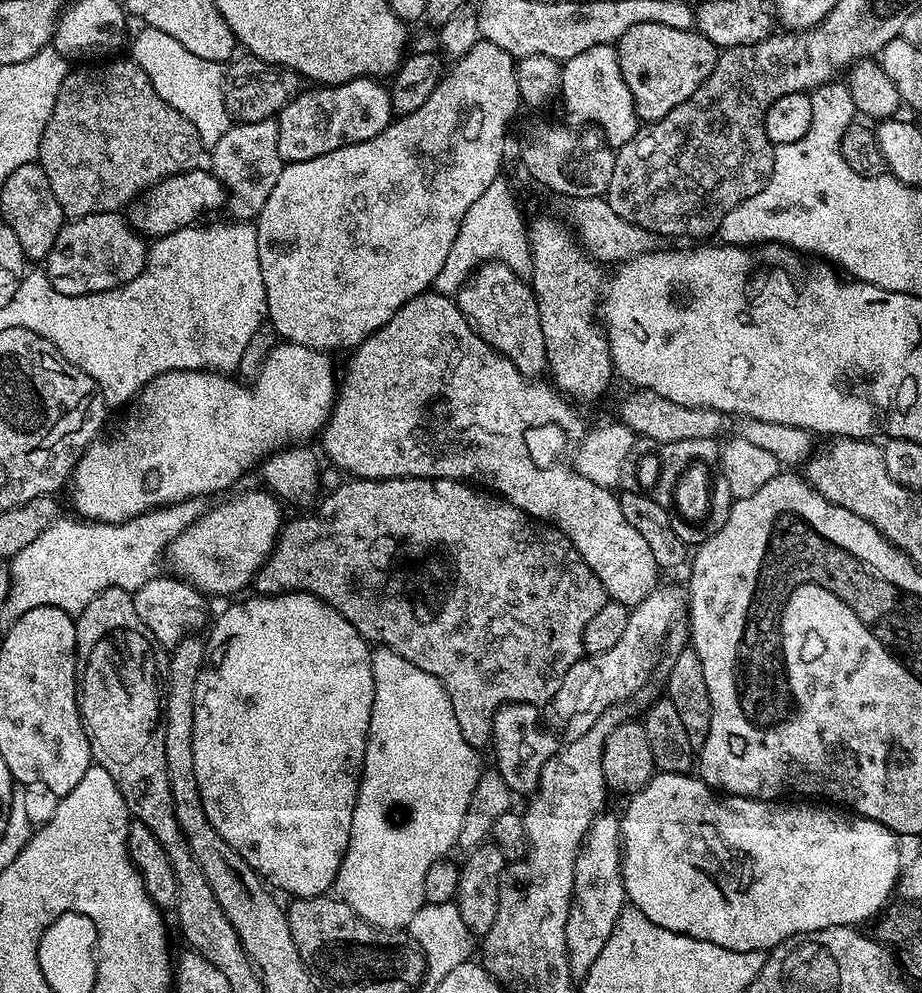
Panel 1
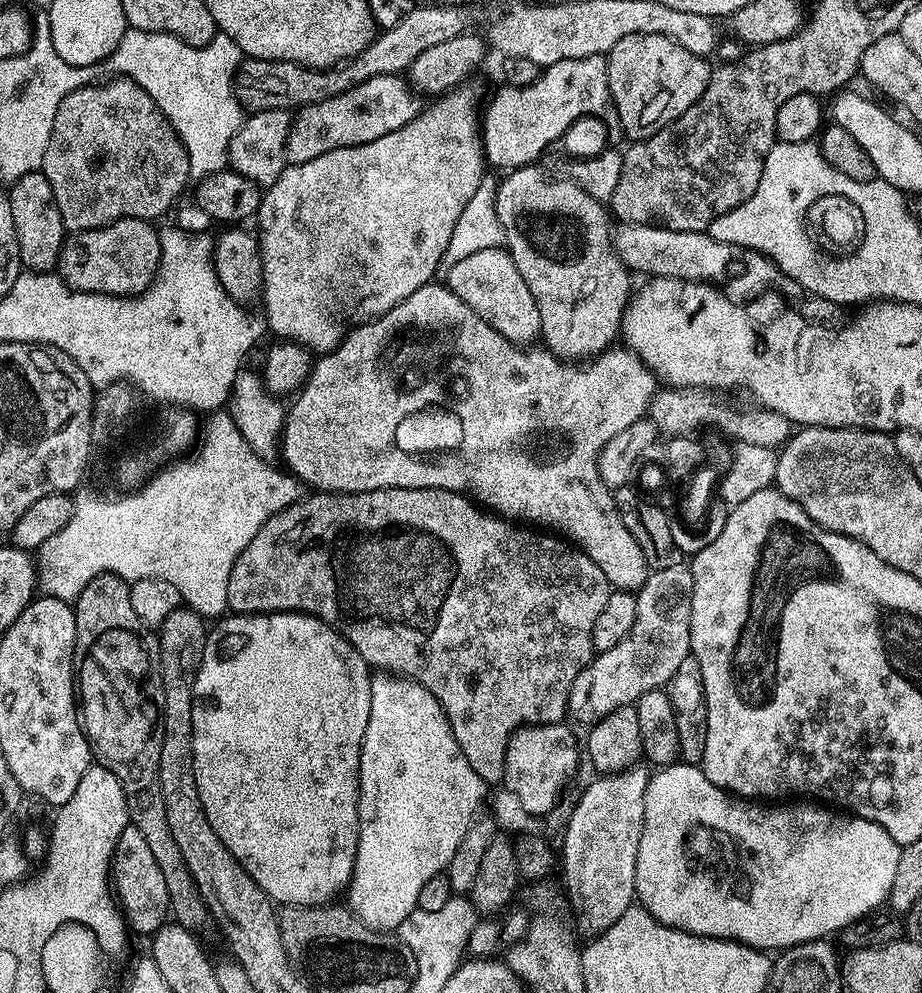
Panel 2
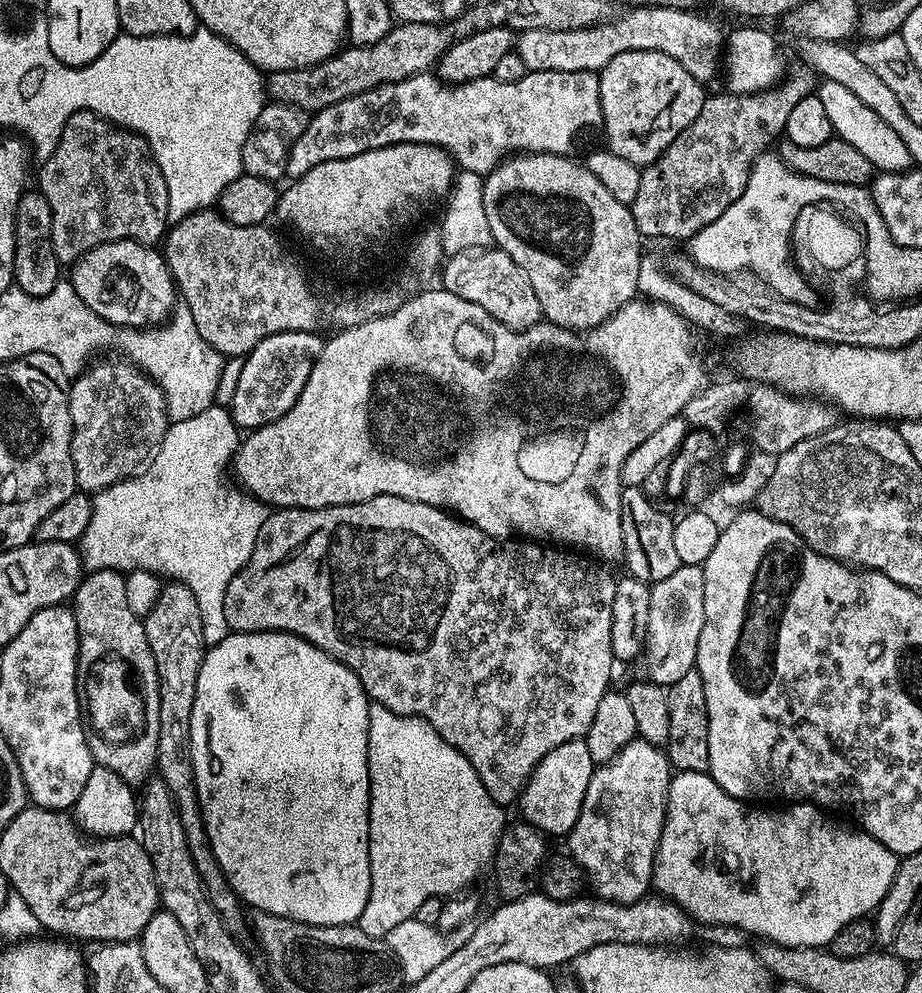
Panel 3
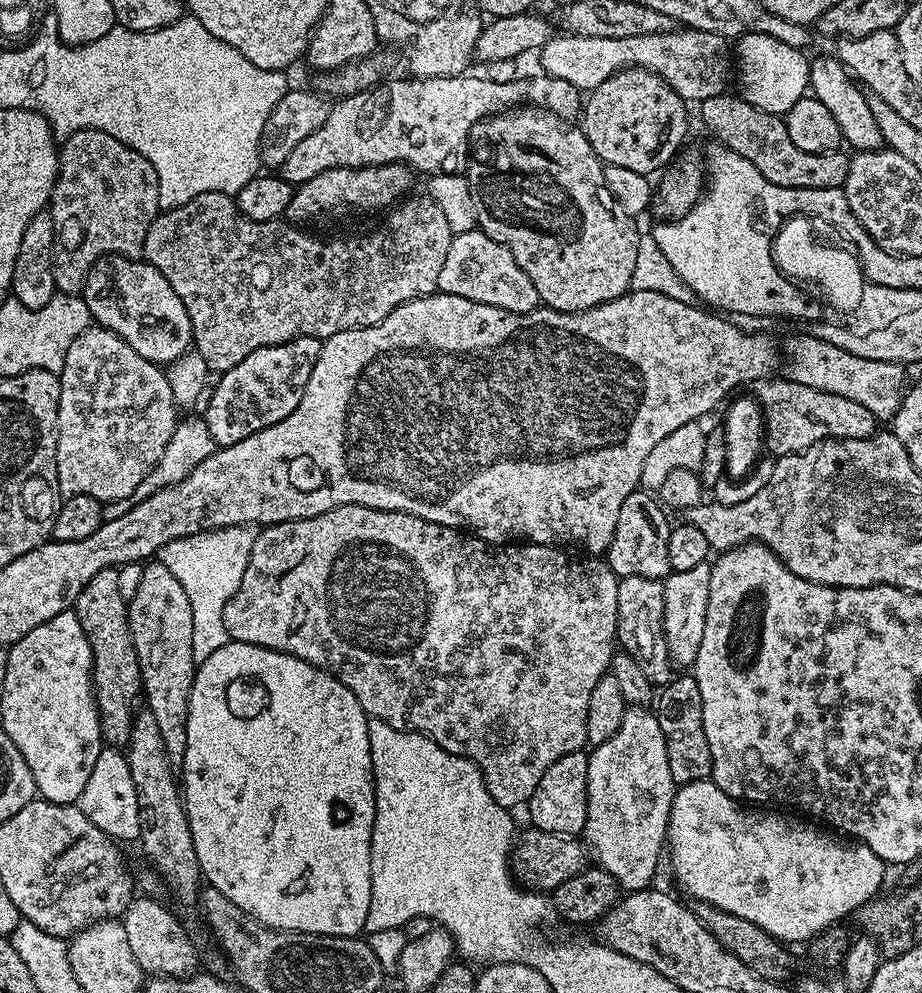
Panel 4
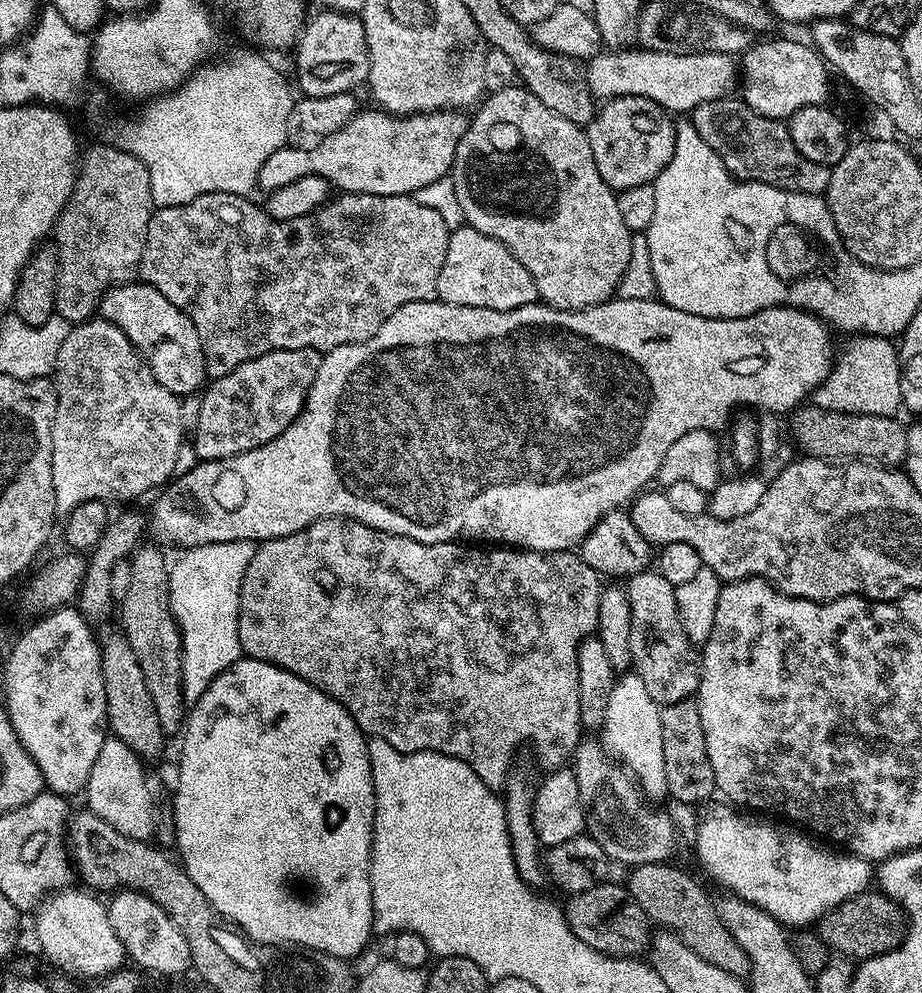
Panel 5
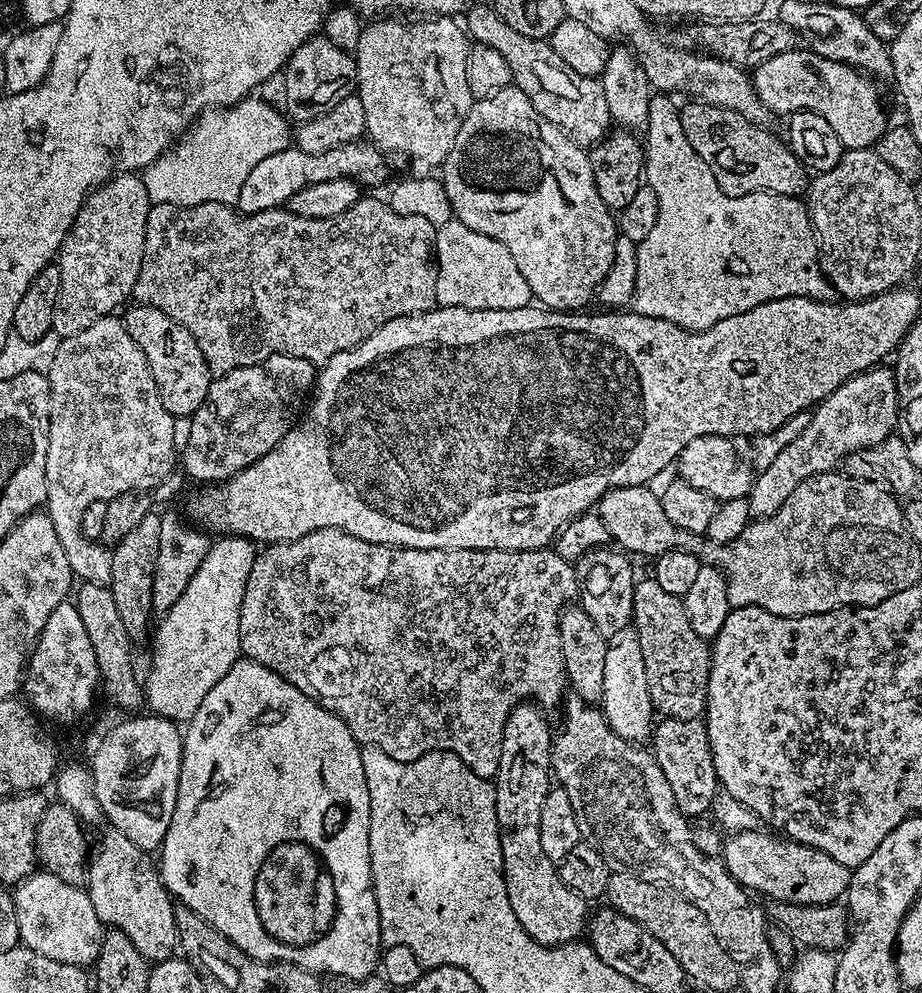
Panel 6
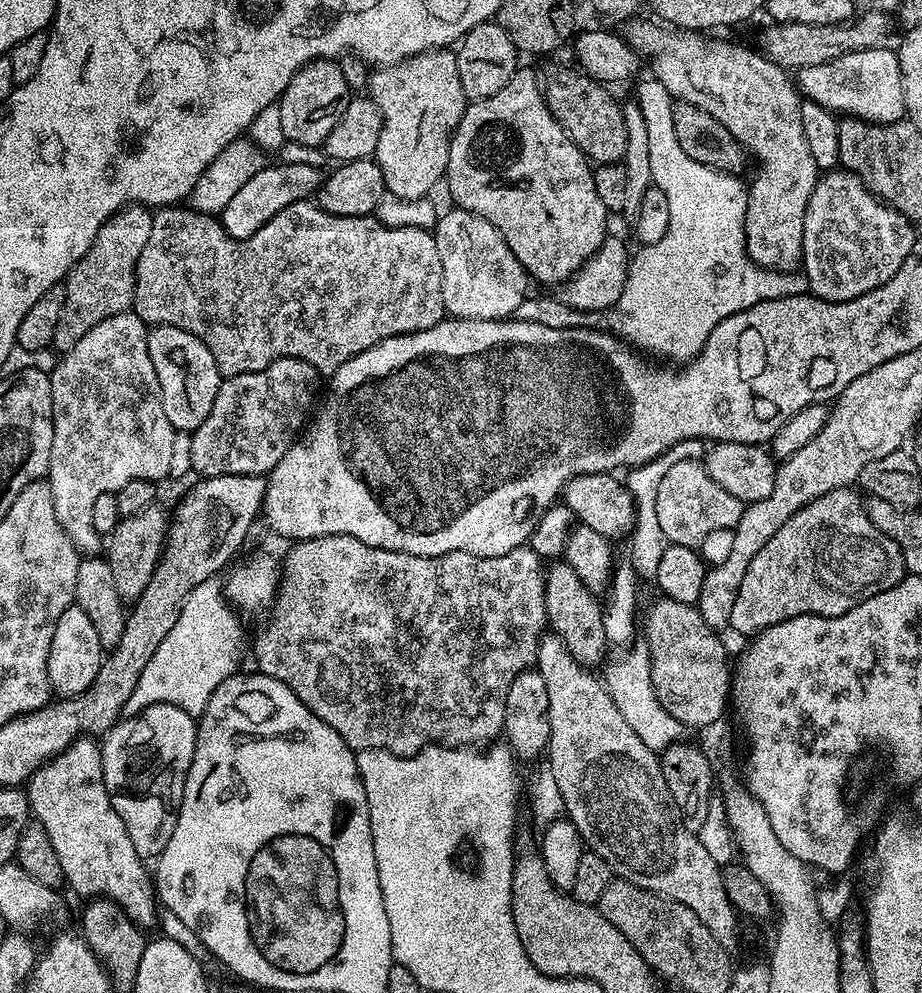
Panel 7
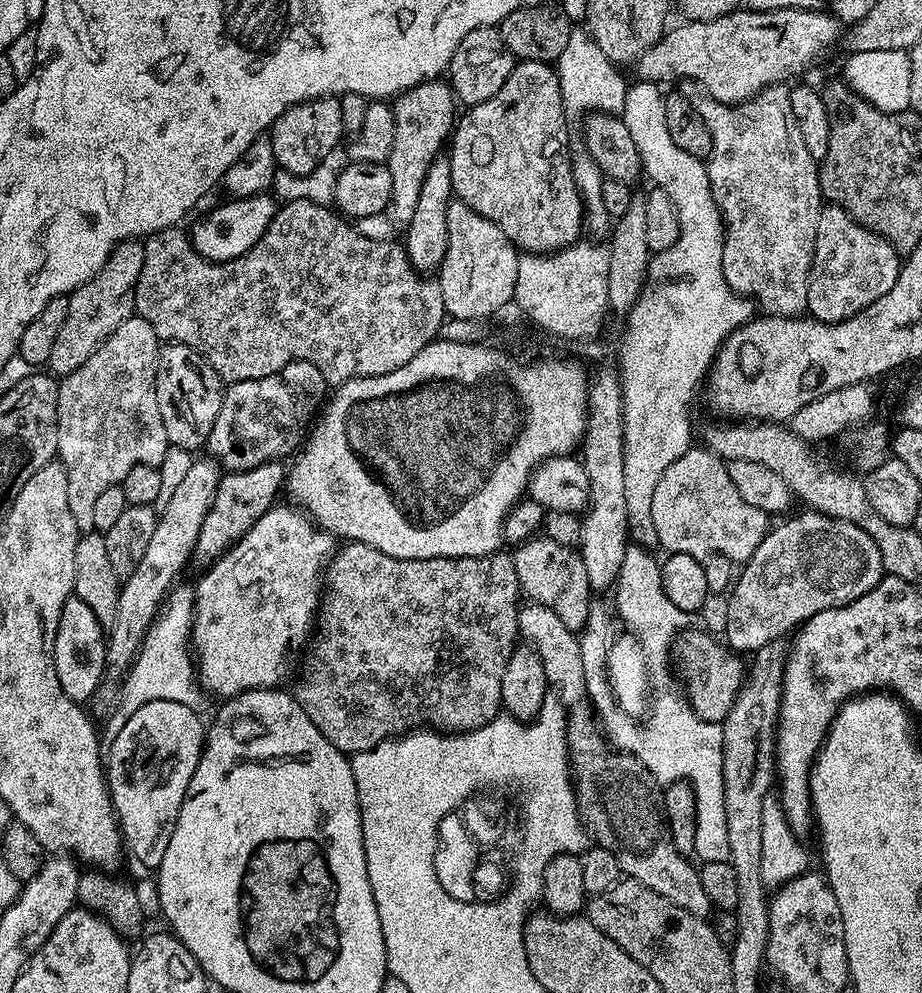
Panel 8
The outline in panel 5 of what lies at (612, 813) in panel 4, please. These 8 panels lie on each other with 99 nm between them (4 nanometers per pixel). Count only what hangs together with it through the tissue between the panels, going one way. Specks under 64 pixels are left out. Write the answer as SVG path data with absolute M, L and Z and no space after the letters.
M624 674L612 685L610 702L606 704L606 718L602 725L602 743L605 752L613 760L624 765L640 785L640 791L652 802L660 802L668 796L666 786L666 762L662 758L661 705L646 694L642 678Z

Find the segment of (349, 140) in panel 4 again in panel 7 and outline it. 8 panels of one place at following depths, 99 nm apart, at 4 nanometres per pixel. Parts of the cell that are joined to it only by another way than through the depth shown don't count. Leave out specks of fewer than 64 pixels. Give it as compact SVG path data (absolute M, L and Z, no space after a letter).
M269 163L258 169L238 194L227 202L224 211L219 213L219 222L226 234L230 234L230 238L245 240L250 238L250 234L262 230L262 226L266 226L266 222L270 222L270 218L274 218L278 210L286 210L286 206L294 202L315 197L321 183L322 172L312 164Z

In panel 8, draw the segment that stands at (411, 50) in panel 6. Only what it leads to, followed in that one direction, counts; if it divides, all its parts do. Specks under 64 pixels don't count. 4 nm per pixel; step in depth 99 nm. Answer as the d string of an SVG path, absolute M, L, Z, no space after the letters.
M443 79L425 80L423 84L407 88L395 97L392 104L394 114L394 146L390 146L387 158L388 169L392 175L392 202L388 205L387 215L393 225L407 226L414 218L414 206L418 206L418 194L426 179L426 170L441 155L440 148L449 143L458 119L458 101L452 89Z

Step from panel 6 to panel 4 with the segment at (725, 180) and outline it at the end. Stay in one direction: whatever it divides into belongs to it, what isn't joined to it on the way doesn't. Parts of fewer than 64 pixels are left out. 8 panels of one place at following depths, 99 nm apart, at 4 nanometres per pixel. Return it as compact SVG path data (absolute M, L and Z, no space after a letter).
M739 94L728 95L706 98L698 104L701 122L720 139L717 141L723 147L746 158L746 162L754 162L758 174L778 186L814 190L818 194L824 194L827 188L843 189L850 159L848 152L806 154L806 150L798 150L798 146L790 142L790 134L784 131L784 121L777 113L758 110L758 106L746 102Z

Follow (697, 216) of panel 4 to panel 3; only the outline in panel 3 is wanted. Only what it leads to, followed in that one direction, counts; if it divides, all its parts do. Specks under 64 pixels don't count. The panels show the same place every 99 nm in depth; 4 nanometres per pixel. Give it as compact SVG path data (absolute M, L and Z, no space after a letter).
M762 155L752 164L750 174L740 188L739 198L726 206L726 210L722 210L722 214L718 214L710 226L698 230L698 234L692 236L686 248L687 255L691 256L699 268L718 272L722 276L753 272L764 283L761 285L775 296L798 302L798 306L813 308L814 297L808 293L806 285L800 279L794 278L794 269L788 263L786 241L789 223L794 222L800 204L821 198L842 198L851 208L861 209L865 216L876 216L876 207L867 187L822 182L818 178L793 172L779 155Z

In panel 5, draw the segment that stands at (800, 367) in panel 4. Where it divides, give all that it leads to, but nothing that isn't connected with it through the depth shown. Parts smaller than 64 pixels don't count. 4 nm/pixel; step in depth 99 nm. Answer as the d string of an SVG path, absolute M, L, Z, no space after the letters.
M861 335L853 344L839 349L828 376L810 397L811 405L827 412L846 412L861 416L891 416L902 406L900 354L891 339Z

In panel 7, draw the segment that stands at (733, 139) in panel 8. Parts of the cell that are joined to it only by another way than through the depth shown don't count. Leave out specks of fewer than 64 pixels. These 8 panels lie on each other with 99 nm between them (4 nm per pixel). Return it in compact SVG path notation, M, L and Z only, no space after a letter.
M633 18L623 25L622 35L624 41L631 48L640 53L641 57L648 58L652 56L652 72L651 75L658 82L662 82L662 86L666 86L666 90L670 93L673 101L681 104L689 104L690 106L698 106L698 110L706 110L706 114L710 114L710 118L714 118L718 122L722 122L722 126L726 126L726 130L730 130L730 134L736 141L740 143L740 147L752 152L756 155L756 160L760 163L760 169L756 172L752 184L747 185L748 190L748 213L744 219L744 239L748 255L752 257L755 264L760 265L761 262L770 262L770 256L782 256L782 250L794 250L794 248L802 248L802 238L804 237L804 215L806 214L806 206L810 202L810 194L814 190L818 179L818 169L814 158L810 155L810 146L806 146L806 134L802 134L802 110L800 109L802 97L798 91L797 85L794 83L785 69L779 68L775 60L769 60L767 56L759 51L750 52L746 48L742 48L738 44L727 44L724 40L707 40L707 35L698 32L689 32L671 26L665 26L663 23L652 20L640 20L641 18Z

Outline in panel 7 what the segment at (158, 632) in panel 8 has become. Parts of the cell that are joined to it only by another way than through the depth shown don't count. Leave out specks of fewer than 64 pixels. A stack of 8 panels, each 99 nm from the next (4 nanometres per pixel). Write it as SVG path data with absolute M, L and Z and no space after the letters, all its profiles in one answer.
M213 578L202 582L190 594L190 598L182 606L182 614L178 614L178 622L174 622L174 630L162 638L162 646L154 650L154 658L146 662L146 670L138 678L138 686L134 686L134 694L130 694L124 707L124 716L136 716L155 704L169 704L186 710L193 718L204 715L206 706L211 704L216 688L226 682L228 676L237 671L236 659L240 656L240 647L244 644L244 632L240 629L241 617L230 607L225 599L224 589L219 579Z

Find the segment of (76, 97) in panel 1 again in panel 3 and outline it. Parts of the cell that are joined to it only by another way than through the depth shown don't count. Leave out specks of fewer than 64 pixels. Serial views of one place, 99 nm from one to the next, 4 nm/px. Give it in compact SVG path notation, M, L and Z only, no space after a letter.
M79 112L71 116L66 122L66 126L62 130L62 138L58 142L54 154L50 154L50 158L43 161L39 167L40 184L38 184L38 191L46 198L46 202L50 202L50 238L52 239L54 254L60 260L61 265L71 266L75 264L80 257L86 255L90 250L94 250L94 246L105 244L106 242L136 240L139 244L156 246L163 241L170 227L166 178L162 176L162 170L156 165L156 160L153 158L151 150L148 149L148 143L137 132L130 132L126 128L119 128L118 125L111 124L109 120L96 115L95 112Z

